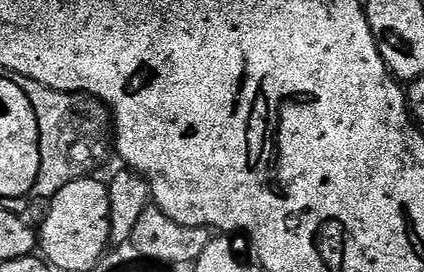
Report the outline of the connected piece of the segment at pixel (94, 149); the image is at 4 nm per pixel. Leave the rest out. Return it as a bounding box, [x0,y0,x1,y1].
[31,82,115,202]

